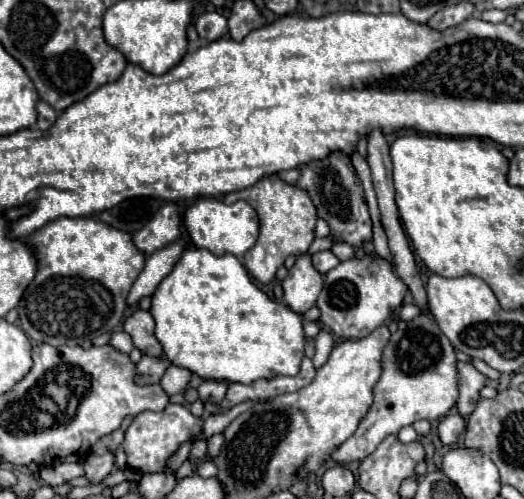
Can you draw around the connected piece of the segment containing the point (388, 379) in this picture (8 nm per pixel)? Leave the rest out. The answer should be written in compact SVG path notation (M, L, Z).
M420 315L414 321L410 321L404 329L398 329L390 335L390 341L382 349L382 375L380 375L378 383L374 385L374 403L368 409L368 413L364 415L364 419L360 421L356 433L344 445L340 445L332 453L330 459L336 463L342 463L342 465L346 465L350 461L362 461L380 445L380 441L384 437L398 433L402 427L412 425L418 419L432 421L432 419L444 417L456 405L456 397L458 397L458 389L456 389L456 355L454 355L454 349L452 349L448 337L444 337L444 333L432 321L432 317Z

